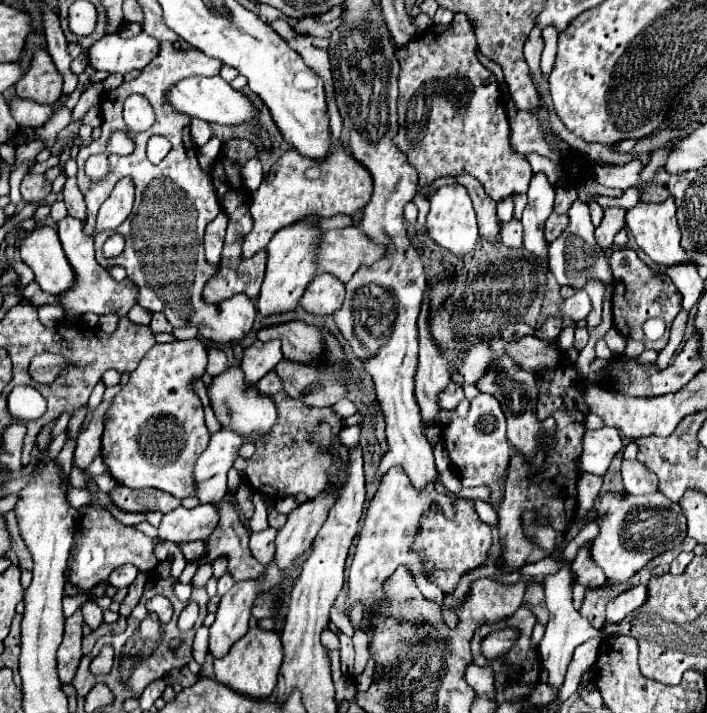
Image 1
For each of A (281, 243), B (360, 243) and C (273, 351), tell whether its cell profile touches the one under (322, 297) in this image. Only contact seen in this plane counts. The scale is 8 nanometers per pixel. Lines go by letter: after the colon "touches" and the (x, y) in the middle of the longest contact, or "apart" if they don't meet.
A: touches (306, 288)
B: touches (333, 275)
C: apart

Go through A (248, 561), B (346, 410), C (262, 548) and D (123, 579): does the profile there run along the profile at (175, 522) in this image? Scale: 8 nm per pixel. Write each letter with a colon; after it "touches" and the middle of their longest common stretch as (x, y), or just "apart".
A: touches (216, 523)
B: apart
C: apart
D: apart

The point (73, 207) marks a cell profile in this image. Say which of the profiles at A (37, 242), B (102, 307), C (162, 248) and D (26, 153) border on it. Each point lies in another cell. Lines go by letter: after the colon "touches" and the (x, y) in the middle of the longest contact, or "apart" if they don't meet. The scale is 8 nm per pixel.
A: apart
B: touches (74, 217)
C: touches (83, 196)
D: apart

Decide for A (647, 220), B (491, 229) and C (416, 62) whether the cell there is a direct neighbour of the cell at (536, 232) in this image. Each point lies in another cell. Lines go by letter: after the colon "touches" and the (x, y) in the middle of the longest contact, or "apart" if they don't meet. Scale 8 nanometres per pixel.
A: apart
B: apart
C: touches (529, 182)

